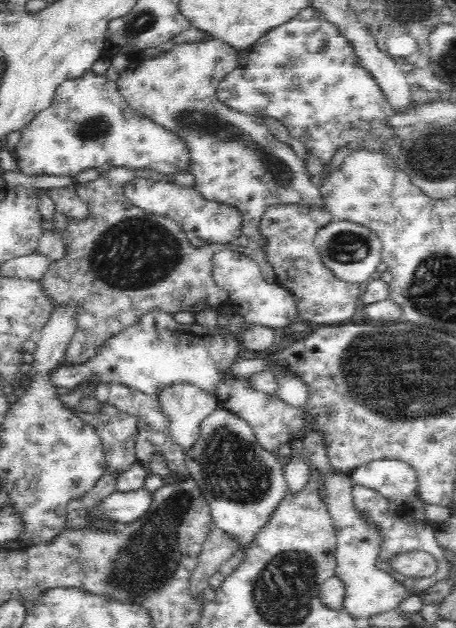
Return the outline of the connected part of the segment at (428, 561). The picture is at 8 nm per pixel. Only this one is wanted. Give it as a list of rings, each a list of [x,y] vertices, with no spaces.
[[[413,550],[400,553],[388,559],[389,567],[403,577],[423,579],[431,577],[437,571],[437,560],[425,550]]]

